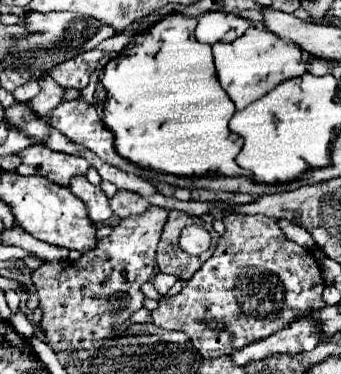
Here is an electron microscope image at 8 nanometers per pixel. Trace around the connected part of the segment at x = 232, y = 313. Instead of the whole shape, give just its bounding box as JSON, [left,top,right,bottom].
[151,212,325,358]

